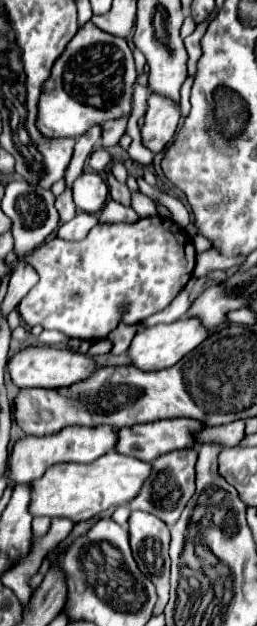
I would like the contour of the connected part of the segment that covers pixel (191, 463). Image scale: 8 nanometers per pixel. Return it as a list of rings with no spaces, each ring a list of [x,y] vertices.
[[[177,449],[161,455],[157,461],[151,463],[153,475],[145,479],[145,487],[141,487],[141,491],[137,493],[137,499],[133,499],[129,507],[153,513],[167,525],[173,525],[179,519],[187,501],[195,493],[195,461],[197,461],[197,449]]]

